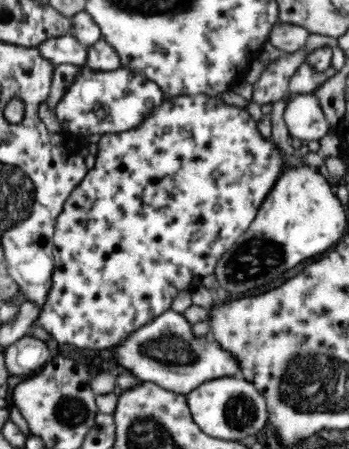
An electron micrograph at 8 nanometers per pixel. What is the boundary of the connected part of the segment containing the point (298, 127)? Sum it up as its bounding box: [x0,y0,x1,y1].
[283,93,333,142]

